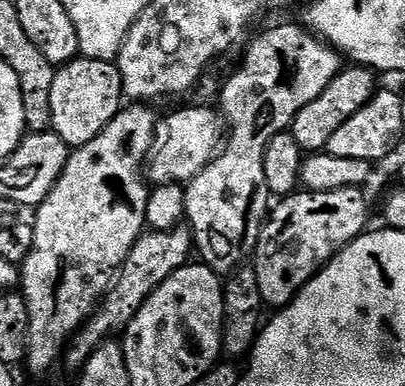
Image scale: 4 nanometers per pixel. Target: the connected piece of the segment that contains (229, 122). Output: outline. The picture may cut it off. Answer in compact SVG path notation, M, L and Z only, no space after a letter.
M303 24L276 25L256 38L251 38L252 46L244 53L244 62L236 69L236 74L224 85L220 93L219 112L226 125L226 140L214 160L192 181L187 182L184 198L184 216L192 230L195 252L199 260L221 275L231 275L253 256L264 222L270 216L270 194L266 187L266 147L274 135L287 133L295 122L295 117L308 103L322 95L326 87L340 74L342 55L327 41L316 36Z

